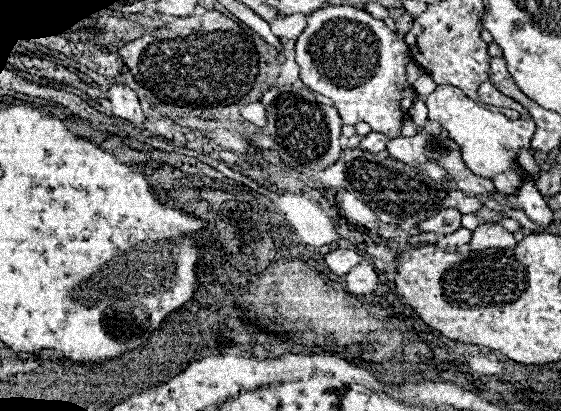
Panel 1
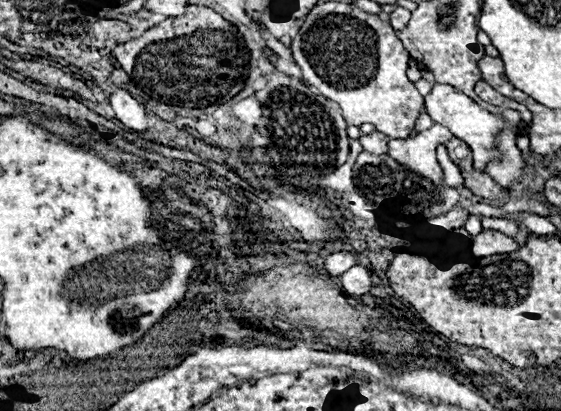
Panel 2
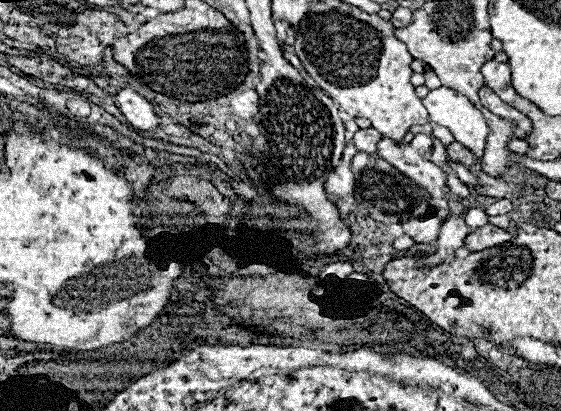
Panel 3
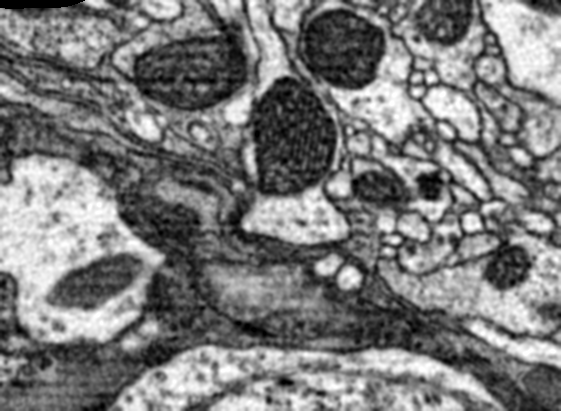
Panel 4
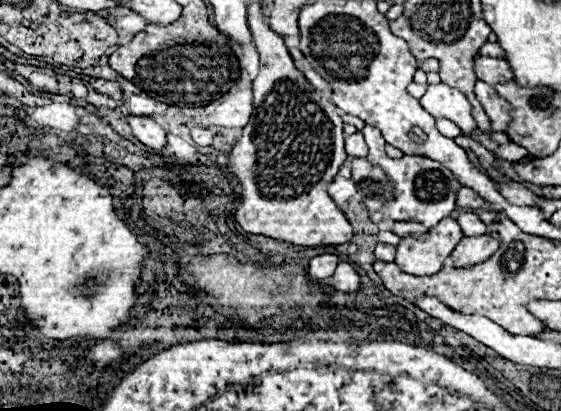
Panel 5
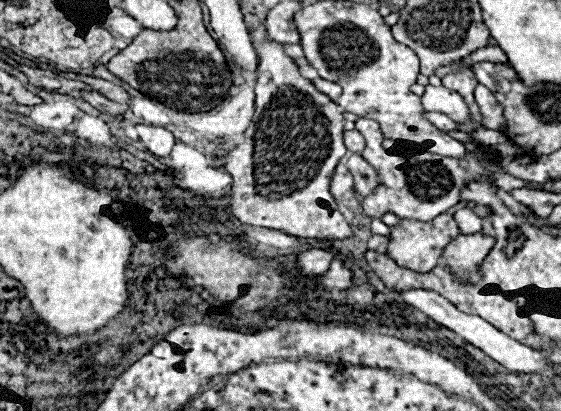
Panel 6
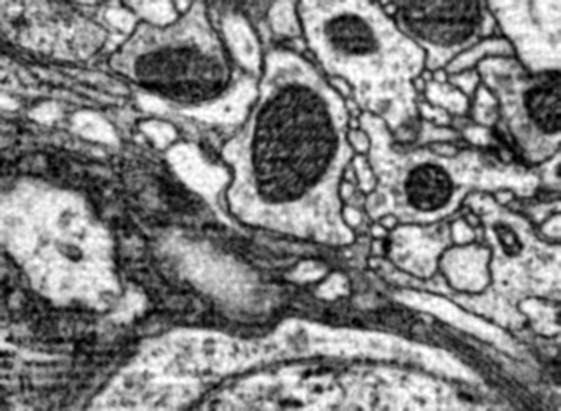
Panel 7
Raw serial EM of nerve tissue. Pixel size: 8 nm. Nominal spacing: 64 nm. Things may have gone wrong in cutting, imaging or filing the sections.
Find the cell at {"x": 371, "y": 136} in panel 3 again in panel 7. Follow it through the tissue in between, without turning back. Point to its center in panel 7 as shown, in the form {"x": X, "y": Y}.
{"x": 360, "y": 142}

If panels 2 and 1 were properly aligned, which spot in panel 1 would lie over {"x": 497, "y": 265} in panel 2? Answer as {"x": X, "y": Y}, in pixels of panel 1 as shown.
{"x": 493, "y": 259}

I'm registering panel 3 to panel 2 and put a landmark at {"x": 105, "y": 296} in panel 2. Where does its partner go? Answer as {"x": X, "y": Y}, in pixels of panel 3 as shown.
{"x": 105, "y": 302}

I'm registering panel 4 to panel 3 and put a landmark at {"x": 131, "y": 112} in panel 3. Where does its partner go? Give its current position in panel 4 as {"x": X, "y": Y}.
{"x": 131, "y": 119}

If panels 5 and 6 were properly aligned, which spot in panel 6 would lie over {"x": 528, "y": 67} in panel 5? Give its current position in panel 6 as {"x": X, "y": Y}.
{"x": 526, "y": 71}

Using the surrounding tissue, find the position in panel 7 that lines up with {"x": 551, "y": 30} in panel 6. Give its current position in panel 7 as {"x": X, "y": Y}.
{"x": 556, "y": 23}

